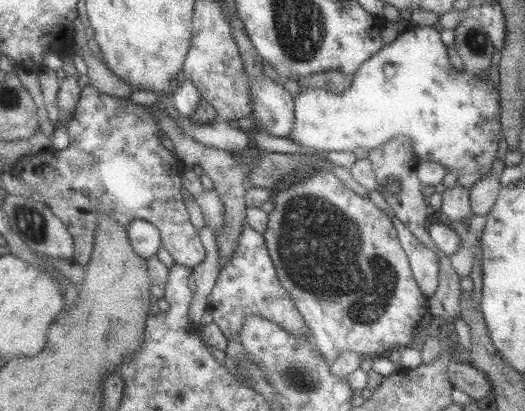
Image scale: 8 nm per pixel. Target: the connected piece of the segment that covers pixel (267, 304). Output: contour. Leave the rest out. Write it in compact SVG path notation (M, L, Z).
M247 225L243 226L234 255L227 259L206 297L205 311L210 313L212 323L219 327L226 340L235 339L235 337L238 340L240 328L248 315L269 319L284 331L292 333L294 337L303 335L303 337L311 338L302 315L298 315L290 296L280 285L263 235Z

